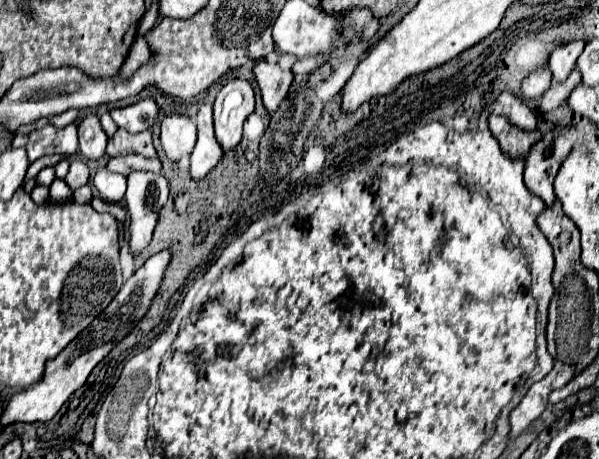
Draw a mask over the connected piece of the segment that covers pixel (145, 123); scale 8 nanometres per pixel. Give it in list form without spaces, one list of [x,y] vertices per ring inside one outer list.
[[[144,97],[138,103],[128,107],[110,109],[114,123],[130,133],[148,131],[158,121],[160,113],[162,113],[162,107],[154,101],[154,97]]]

